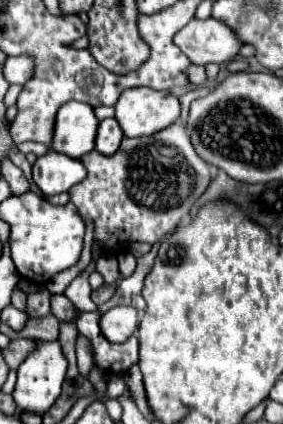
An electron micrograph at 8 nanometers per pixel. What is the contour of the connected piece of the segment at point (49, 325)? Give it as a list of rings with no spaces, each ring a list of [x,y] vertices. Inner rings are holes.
[[[48,314],[45,318],[30,318],[26,328],[20,332],[22,338],[36,338],[36,340],[44,340],[44,342],[54,342],[59,336],[59,321],[52,314]]]

